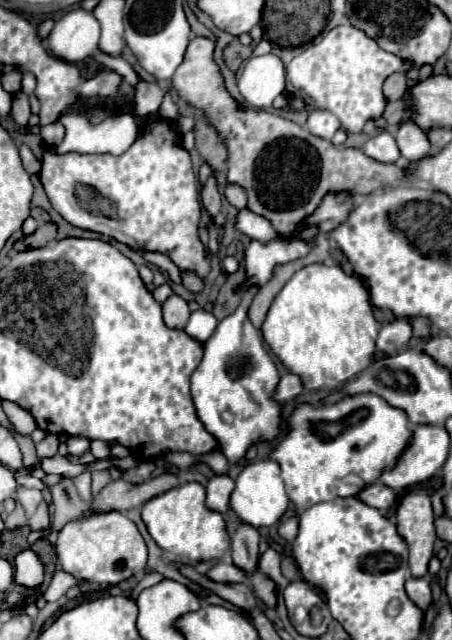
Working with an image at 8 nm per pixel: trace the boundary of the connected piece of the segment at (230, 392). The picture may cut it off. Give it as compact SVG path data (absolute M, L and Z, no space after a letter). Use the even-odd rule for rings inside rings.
M256 285L248 287L244 291L244 295L242 295L240 307L230 317L226 317L224 321L220 321L216 333L204 343L204 359L198 365L198 369L194 371L192 381L190 381L192 399L194 399L194 405L196 405L198 417L204 423L204 427L218 439L220 451L226 455L226 459L230 463L238 463L240 459L244 459L244 453L248 451L248 447L252 443L258 443L262 439L274 439L280 433L280 423L282 423L280 405L272 399L274 387L278 385L280 375L278 375L276 365L272 363L270 355L264 351L262 333L250 323L250 319L246 315L248 313L248 307L250 307L250 303L252 303L252 299L254 299L256 293L258 293L258 287ZM224 413L230 413L232 419L226 421L224 419Z

